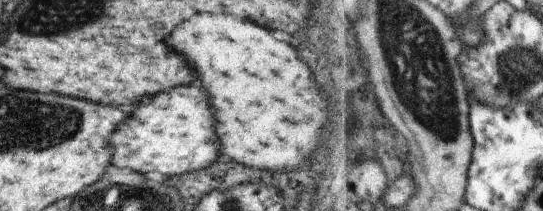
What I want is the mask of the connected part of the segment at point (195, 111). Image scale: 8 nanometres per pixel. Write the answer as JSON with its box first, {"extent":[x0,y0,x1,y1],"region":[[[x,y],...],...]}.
{"extent":[107,85,221,177],"region":[[[177,85],[167,93],[157,93],[153,96],[143,96],[134,107],[127,111],[127,117],[108,135],[107,143],[111,148],[111,166],[123,169],[129,167],[137,173],[159,173],[165,177],[183,175],[194,172],[221,158],[218,153],[218,141],[211,119],[211,111],[207,105],[205,91],[197,85]]]}

